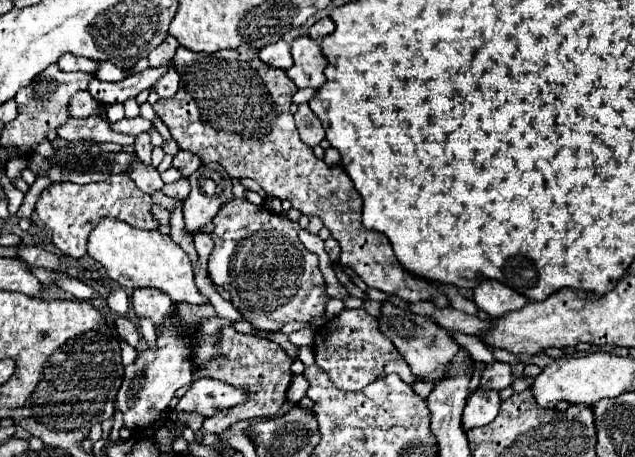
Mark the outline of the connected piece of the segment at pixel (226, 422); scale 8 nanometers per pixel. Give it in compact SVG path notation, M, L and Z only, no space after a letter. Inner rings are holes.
M225 326L221 330L221 358L211 360L207 366L199 370L199 376L215 378L233 386L243 386L247 392L251 392L249 400L243 404L237 404L233 408L219 410L211 418L207 418L201 426L203 432L211 434L221 434L227 428L231 428L235 422L249 420L249 418L259 418L259 416L275 416L275 412L281 408L285 402L285 394L291 383L288 374L291 368L292 359L285 350L275 342L267 338L257 338L257 336L247 336L237 332L233 326ZM285 382L285 384L283 384Z

